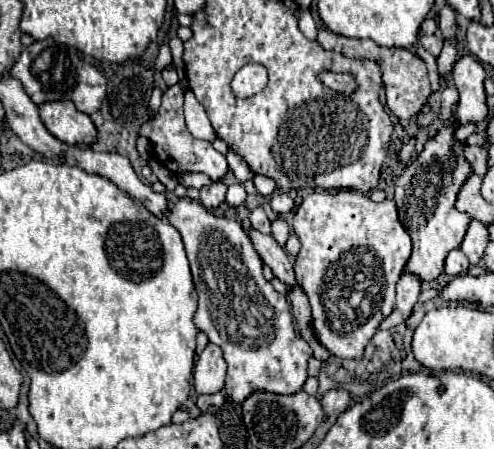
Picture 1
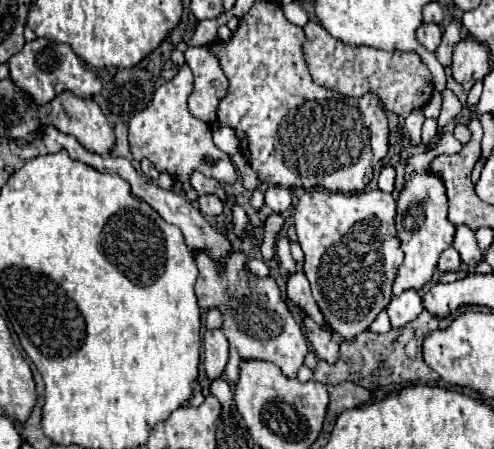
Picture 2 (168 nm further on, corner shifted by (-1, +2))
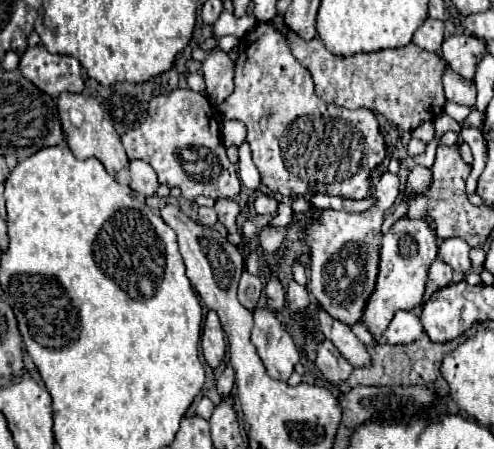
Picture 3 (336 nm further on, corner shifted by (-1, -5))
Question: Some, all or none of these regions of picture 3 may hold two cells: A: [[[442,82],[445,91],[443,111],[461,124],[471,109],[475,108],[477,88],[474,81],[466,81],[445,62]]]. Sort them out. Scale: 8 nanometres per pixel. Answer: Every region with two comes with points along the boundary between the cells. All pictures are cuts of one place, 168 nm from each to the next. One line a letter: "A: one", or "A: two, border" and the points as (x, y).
A: two, border (445, 100), (451, 100), (472, 108)

